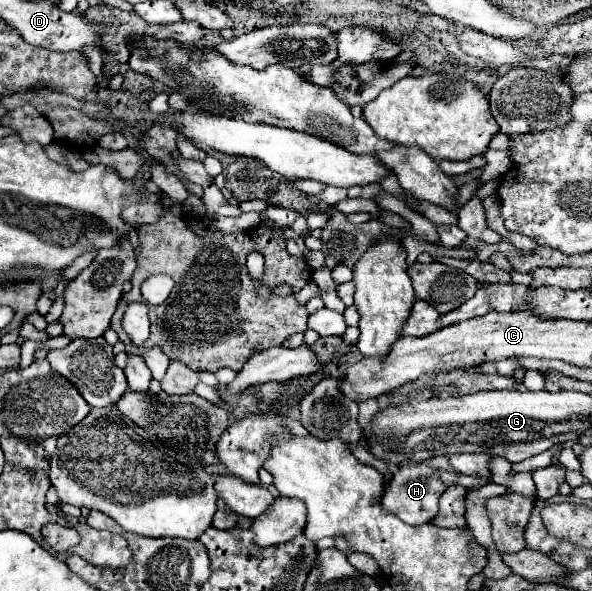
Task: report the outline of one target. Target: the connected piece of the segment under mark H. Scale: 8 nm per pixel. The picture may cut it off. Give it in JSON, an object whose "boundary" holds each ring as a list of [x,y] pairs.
{"boundary":[[[426,462],[412,464],[412,466],[402,466],[392,476],[392,482],[388,484],[388,488],[384,492],[384,498],[382,498],[382,506],[384,506],[384,510],[396,514],[406,524],[426,524],[436,516],[438,500],[440,500],[444,490],[446,490],[446,484],[440,480],[440,470],[438,468],[432,468]]]}

